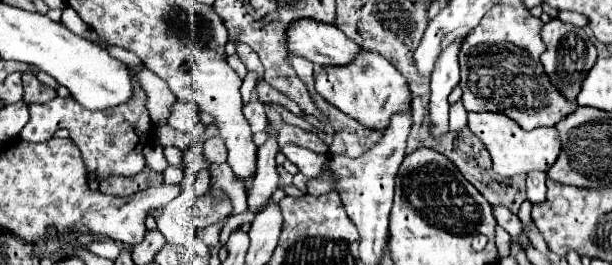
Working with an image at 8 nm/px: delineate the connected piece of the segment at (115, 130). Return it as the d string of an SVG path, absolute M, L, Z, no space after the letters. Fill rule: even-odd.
M133 73L133 87L135 97L129 103L103 111L89 111L81 107L77 101L73 101L73 97L51 99L49 103L43 105L31 105L29 107L31 119L21 129L19 137L23 141L45 141L45 137L53 137L60 127L64 127L69 129L73 143L81 149L89 173L95 173L99 181L103 181L109 175L127 175L127 177L137 175L145 167L143 149L147 143L151 145L153 141L153 125L145 109L145 93L137 83L135 73Z

